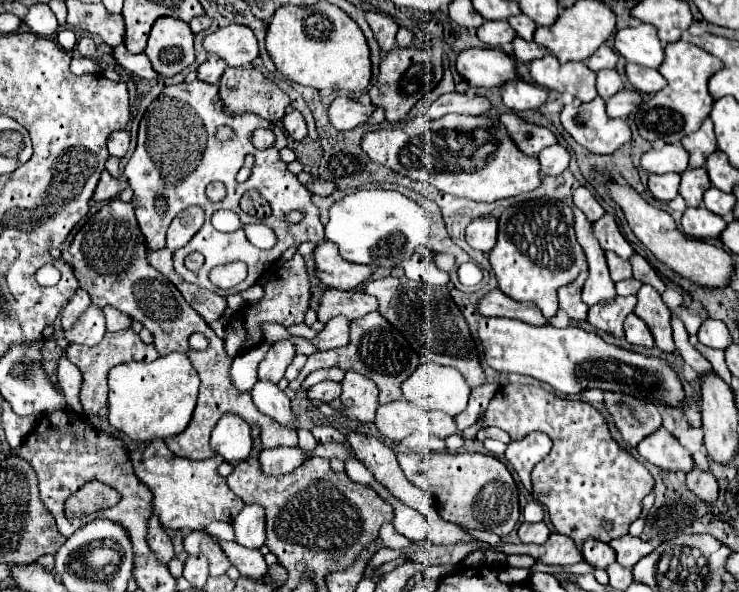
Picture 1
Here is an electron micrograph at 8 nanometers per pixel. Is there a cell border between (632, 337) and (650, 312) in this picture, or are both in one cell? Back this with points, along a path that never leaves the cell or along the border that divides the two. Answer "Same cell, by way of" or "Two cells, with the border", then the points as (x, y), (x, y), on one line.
Two cells, with the border (633, 312), (638, 317), (640, 317), (642, 321), (645, 321), (646, 325), (648, 325), (649, 330), (652, 332), (654, 338), (655, 346)

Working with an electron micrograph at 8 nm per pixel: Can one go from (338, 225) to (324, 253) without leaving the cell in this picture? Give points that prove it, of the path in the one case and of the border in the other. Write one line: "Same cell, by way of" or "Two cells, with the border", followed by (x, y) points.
Two cells, with the border (325, 240), (333, 241), (338, 246), (338, 253), (344, 259), (346, 259), (346, 261), (349, 261), (353, 264), (371, 266), (372, 268)

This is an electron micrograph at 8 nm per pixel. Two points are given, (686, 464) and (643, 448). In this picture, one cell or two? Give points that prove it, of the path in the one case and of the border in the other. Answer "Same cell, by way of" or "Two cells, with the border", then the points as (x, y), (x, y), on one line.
Same cell, by way of (665, 460)

